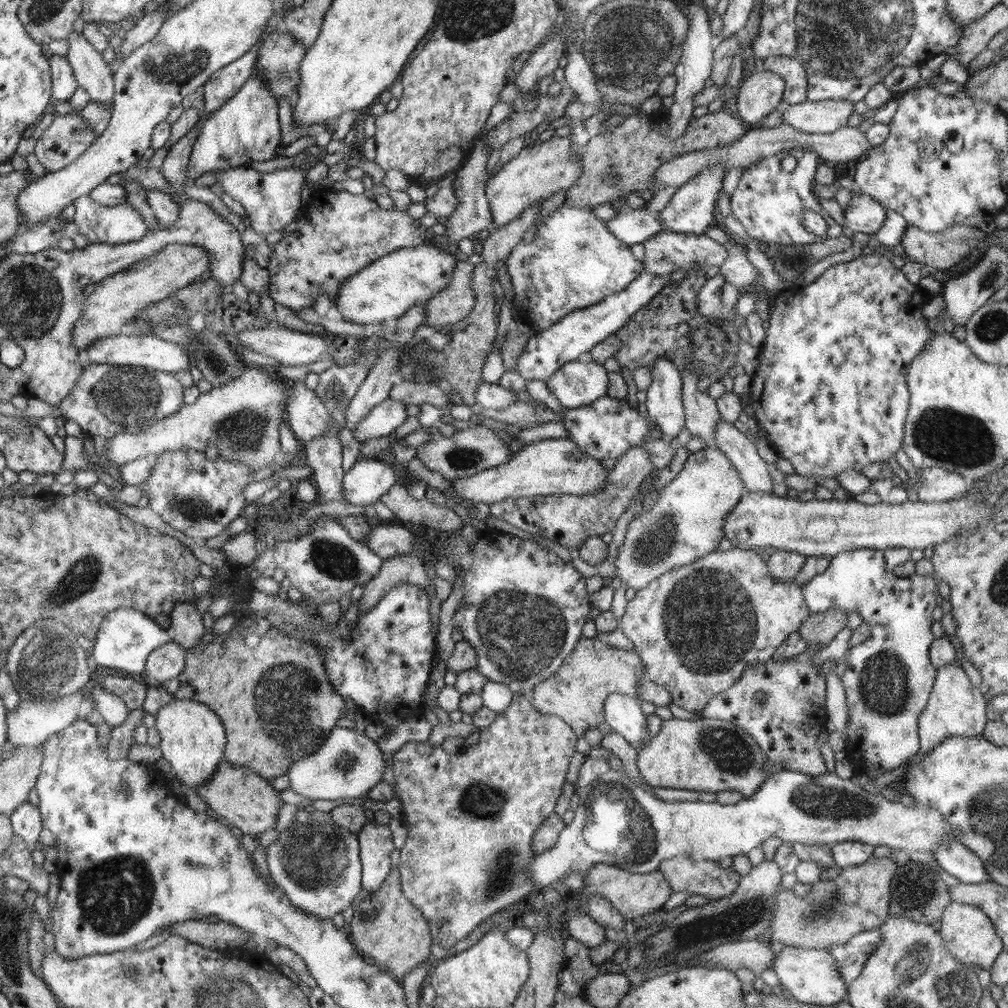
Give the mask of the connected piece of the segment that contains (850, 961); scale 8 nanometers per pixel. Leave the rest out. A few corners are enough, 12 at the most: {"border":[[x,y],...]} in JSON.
{"border":[[882,931],[859,932],[826,951],[848,985],[860,976]]}

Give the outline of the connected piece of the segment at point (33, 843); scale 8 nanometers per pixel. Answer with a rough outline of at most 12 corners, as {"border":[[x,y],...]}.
{"border":[[28,800],[10,814],[15,834],[31,852],[44,828],[39,808]]}

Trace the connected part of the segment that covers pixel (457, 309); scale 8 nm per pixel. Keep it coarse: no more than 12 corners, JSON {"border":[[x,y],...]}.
{"border":[[470,261],[456,262],[450,284],[424,303],[426,325],[464,320],[476,304]]}

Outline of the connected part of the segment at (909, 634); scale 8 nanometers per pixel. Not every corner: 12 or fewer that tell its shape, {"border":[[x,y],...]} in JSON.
{"border":[[884,551],[831,557],[802,595],[858,612],[843,751],[888,772],[920,750],[936,678],[933,575]]}

